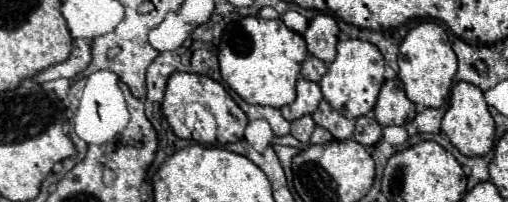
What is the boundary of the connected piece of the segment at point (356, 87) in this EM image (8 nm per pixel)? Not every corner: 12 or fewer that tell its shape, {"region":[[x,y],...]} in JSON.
{"region":[[341,40],[319,86],[345,118],[369,114],[385,82],[377,46]]}

